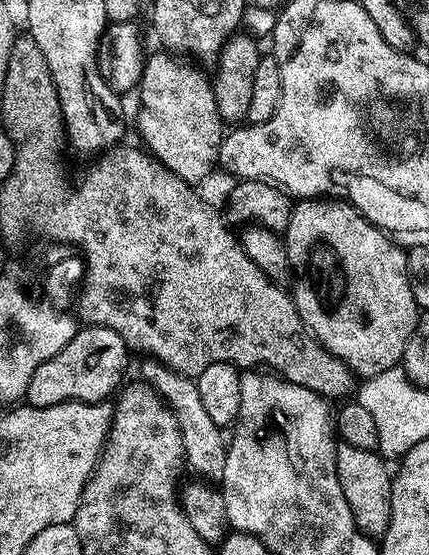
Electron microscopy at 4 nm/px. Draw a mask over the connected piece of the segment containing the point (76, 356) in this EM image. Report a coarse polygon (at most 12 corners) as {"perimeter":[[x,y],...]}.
{"perimeter":[[83,326],[28,381],[32,407],[101,403],[126,342]]}

